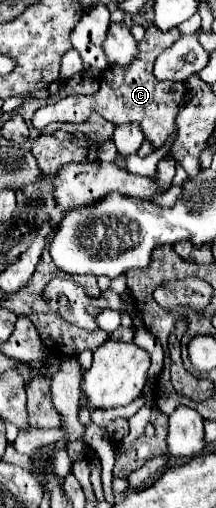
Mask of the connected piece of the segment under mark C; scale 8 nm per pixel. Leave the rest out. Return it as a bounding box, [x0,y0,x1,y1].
[33,25,185,147]

